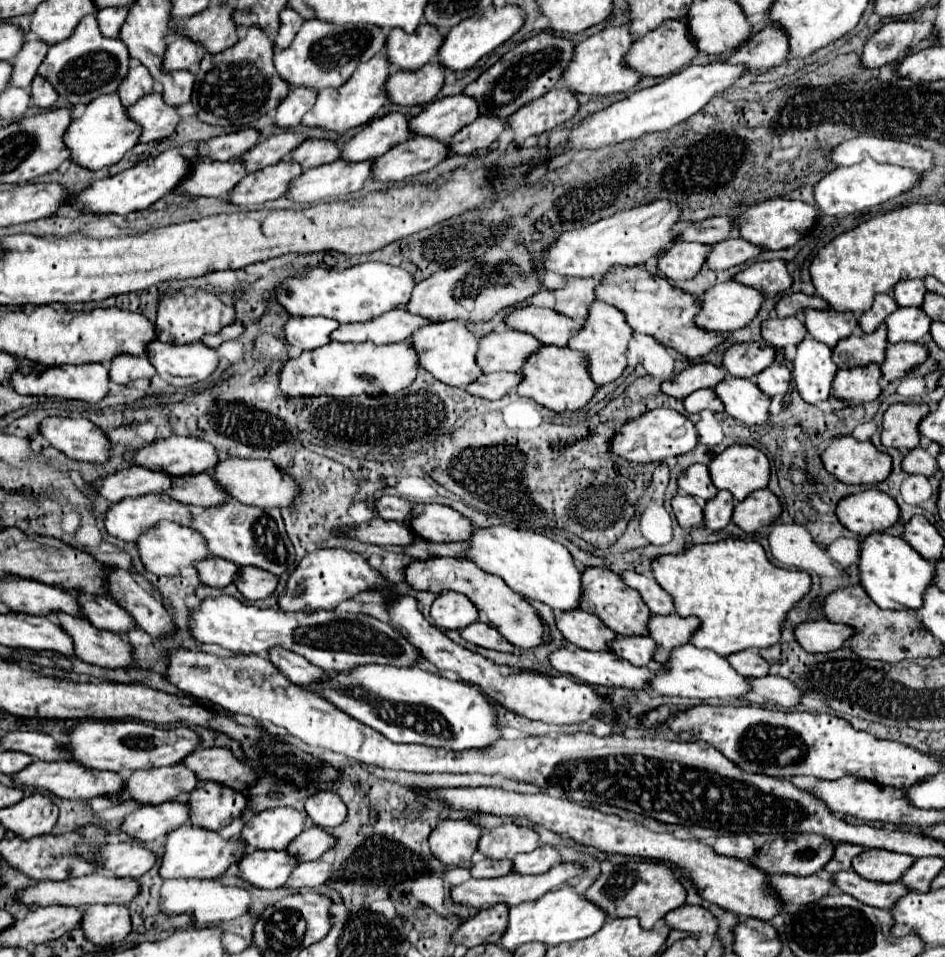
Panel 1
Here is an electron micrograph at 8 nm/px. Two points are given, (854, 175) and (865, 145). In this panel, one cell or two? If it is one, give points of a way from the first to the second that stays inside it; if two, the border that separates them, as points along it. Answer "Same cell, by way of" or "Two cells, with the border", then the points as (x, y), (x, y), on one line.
Two cells, with the border (833, 167), (849, 167), (864, 162), (866, 159), (873, 159), (875, 162), (881, 164), (894, 164), (895, 166), (902, 166), (906, 169), (919, 172)

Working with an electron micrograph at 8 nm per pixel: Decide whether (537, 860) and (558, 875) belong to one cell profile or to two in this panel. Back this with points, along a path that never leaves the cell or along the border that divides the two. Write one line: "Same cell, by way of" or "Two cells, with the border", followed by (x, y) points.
Two cells, with the border (513, 871), (514, 873), (519, 873), (522, 875), (544, 874), (547, 870), (549, 870), (549, 868), (552, 868), (555, 864), (558, 864), (561, 861)

